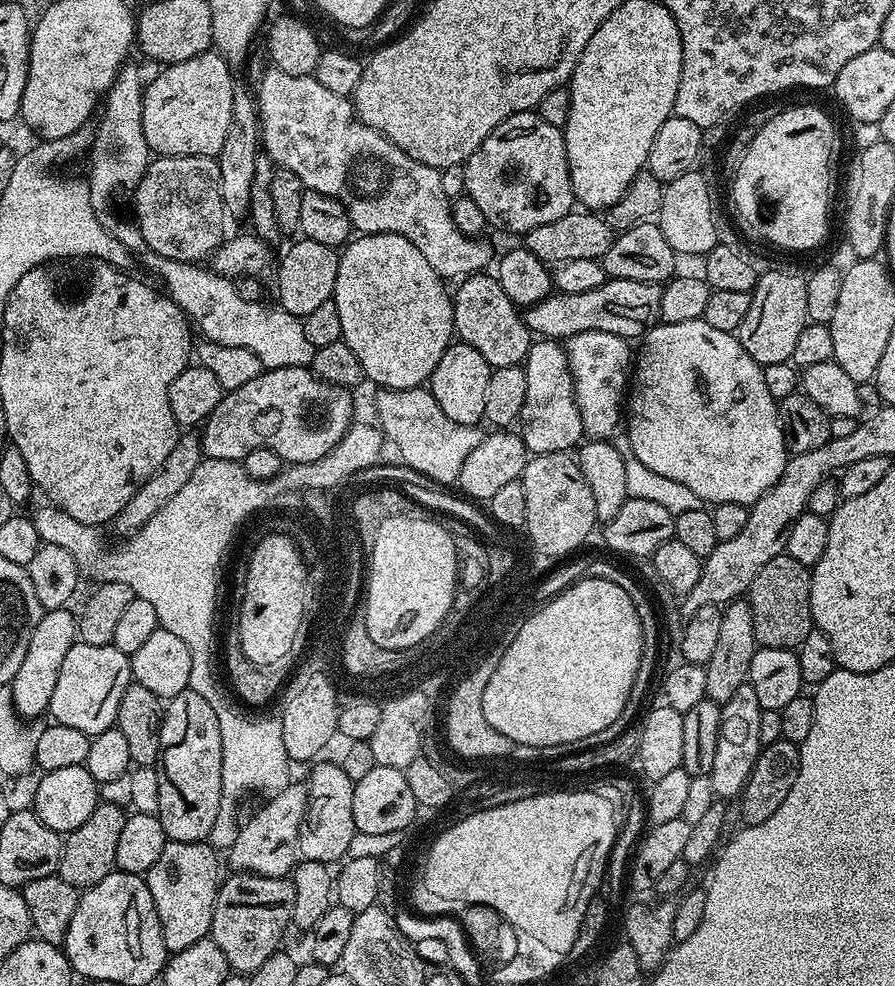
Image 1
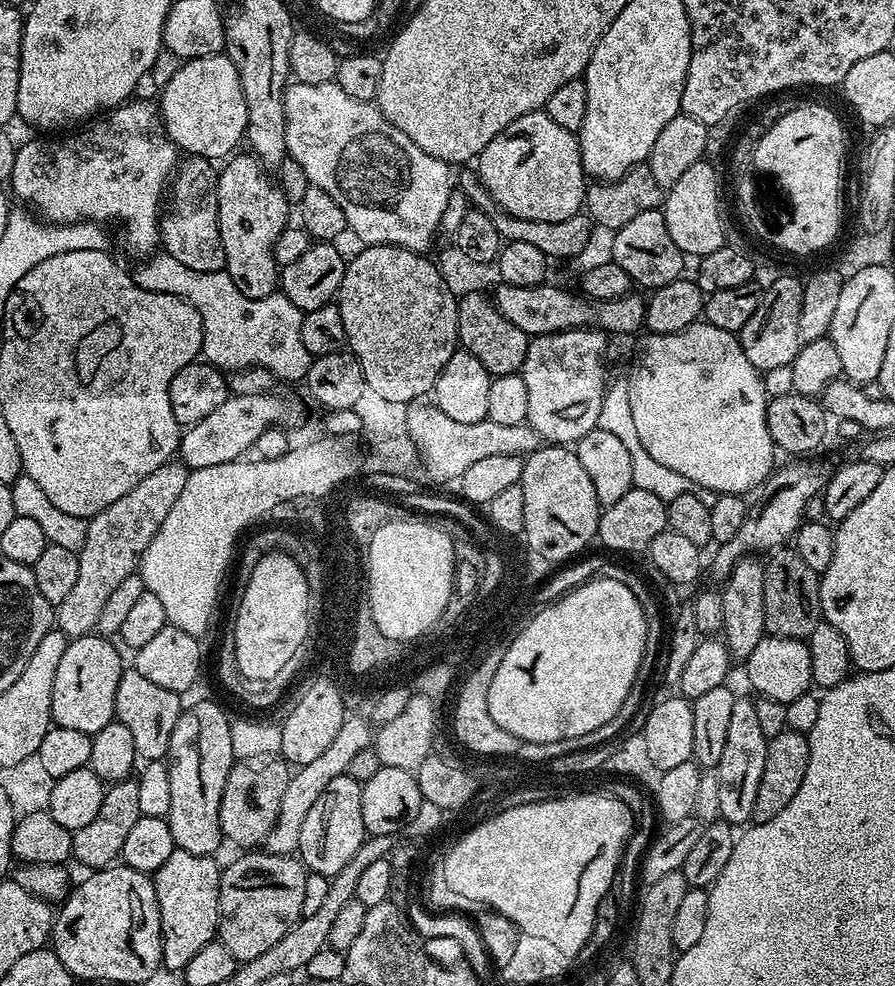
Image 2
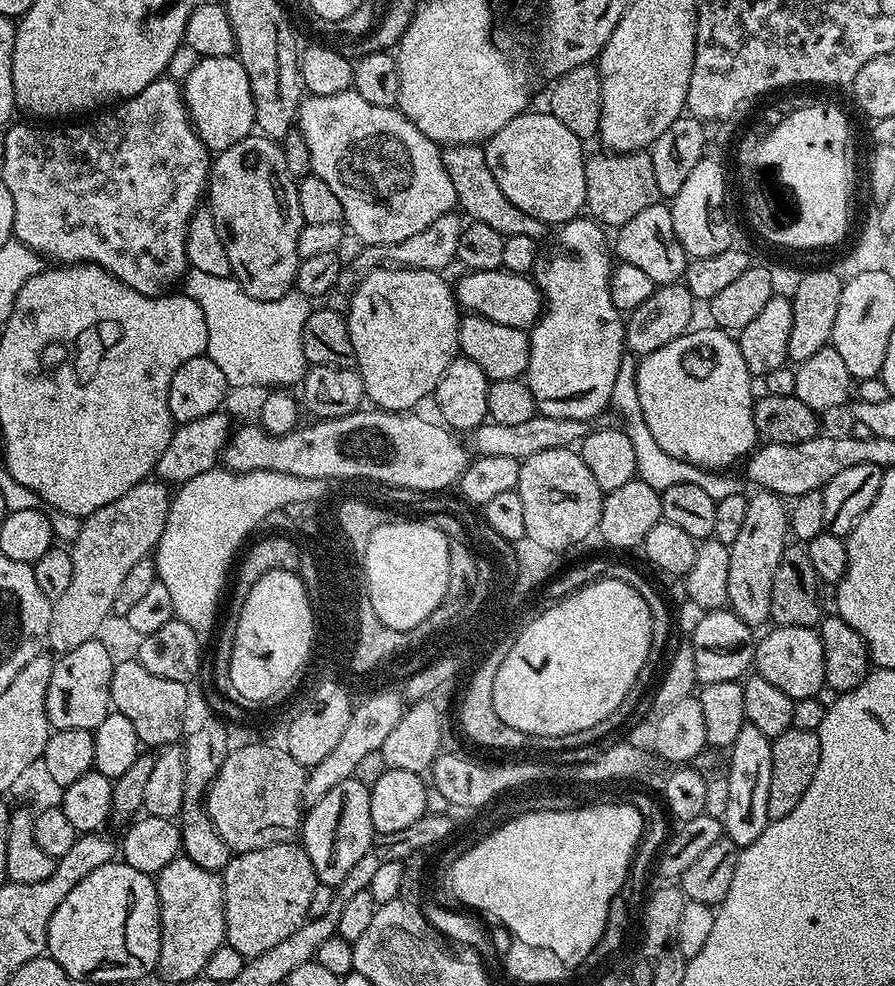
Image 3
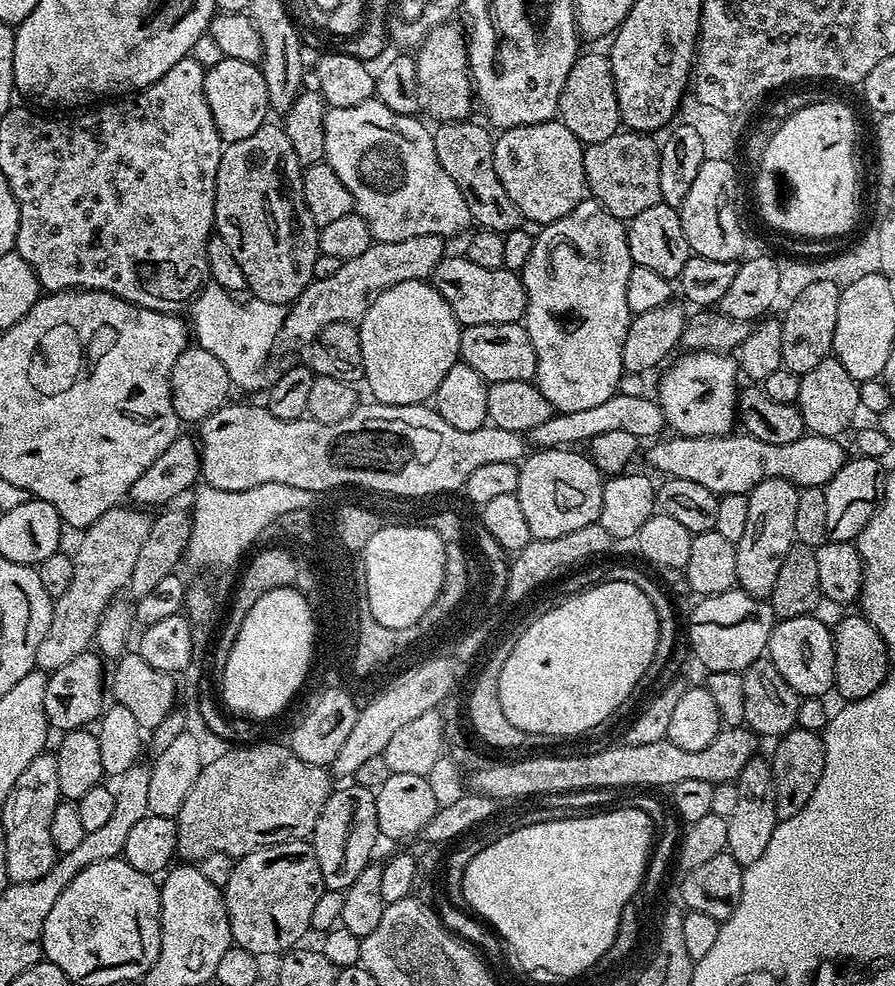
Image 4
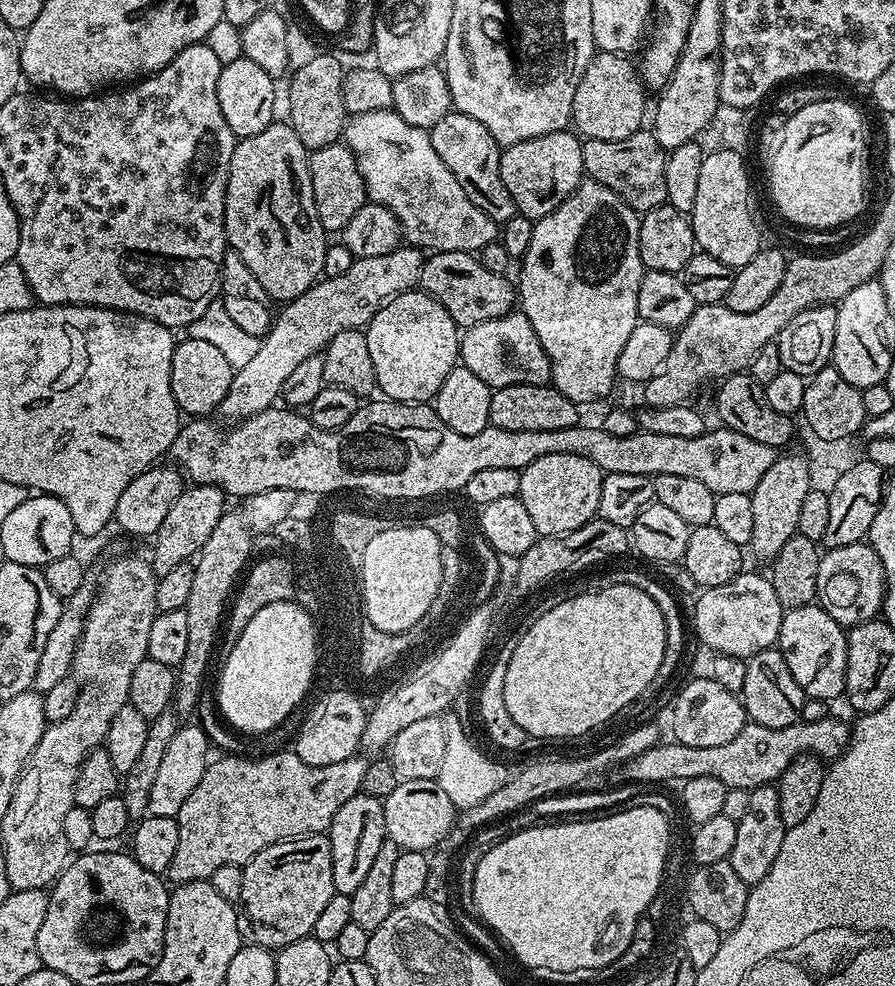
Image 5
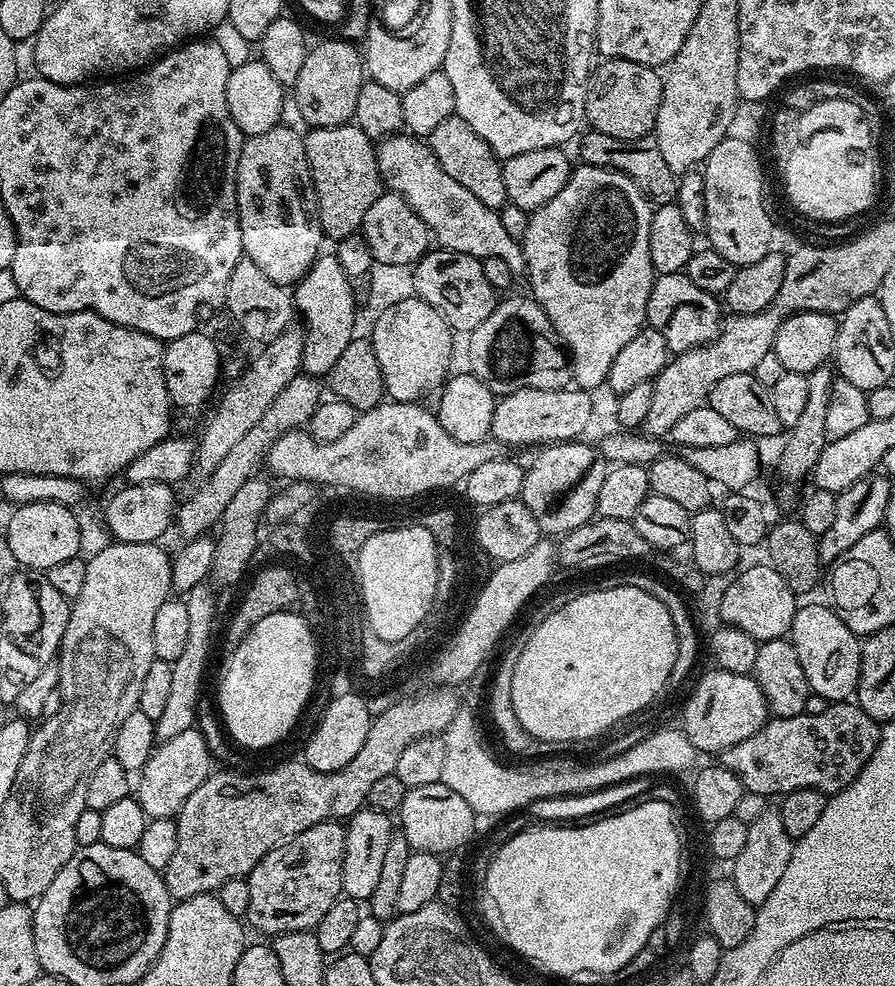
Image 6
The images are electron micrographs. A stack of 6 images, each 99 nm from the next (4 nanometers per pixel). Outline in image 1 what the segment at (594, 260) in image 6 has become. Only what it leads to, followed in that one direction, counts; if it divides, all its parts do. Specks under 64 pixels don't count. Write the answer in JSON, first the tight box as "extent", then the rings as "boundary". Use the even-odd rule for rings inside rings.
{"extent":[518,338,584,456],"boundary":[[[552,338],[537,339],[522,365],[526,374],[526,402],[522,402],[518,431],[532,456],[571,453],[584,436],[568,354],[561,345],[559,348],[556,344],[559,343]]]}

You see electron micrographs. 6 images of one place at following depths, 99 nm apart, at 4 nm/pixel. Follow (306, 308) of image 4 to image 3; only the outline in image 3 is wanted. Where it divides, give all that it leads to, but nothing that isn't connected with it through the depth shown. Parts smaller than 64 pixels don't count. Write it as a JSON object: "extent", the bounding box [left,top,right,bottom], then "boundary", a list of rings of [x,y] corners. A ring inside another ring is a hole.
{"extent":[339,210,465,294],"boundary":[[[453,210],[442,214],[442,218],[430,222],[430,226],[426,226],[426,230],[422,234],[414,234],[412,237],[406,238],[406,242],[389,244],[387,247],[383,244],[361,247],[359,249],[361,252],[353,258],[352,265],[349,268],[348,265],[341,267],[339,291],[342,290],[345,294],[351,293],[358,283],[358,278],[367,276],[373,268],[383,265],[385,261],[397,268],[417,268],[418,270],[443,273],[445,271],[444,268],[450,267],[456,260],[458,238],[462,238],[464,225],[465,221],[462,219],[461,213]]]}

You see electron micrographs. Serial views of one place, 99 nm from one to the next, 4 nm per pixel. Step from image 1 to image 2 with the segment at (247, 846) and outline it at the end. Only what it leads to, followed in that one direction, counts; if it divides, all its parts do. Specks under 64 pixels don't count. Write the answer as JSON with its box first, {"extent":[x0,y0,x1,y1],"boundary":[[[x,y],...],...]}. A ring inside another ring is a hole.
{"extent":[266,715,373,854],"boundary":[[[349,715],[342,722],[342,730],[338,730],[334,742],[330,742],[330,747],[321,756],[314,758],[314,762],[301,764],[291,773],[286,790],[282,794],[280,813],[266,841],[267,851],[292,854],[297,851],[296,847],[301,847],[300,839],[304,836],[304,827],[308,824],[312,807],[321,803],[324,791],[330,786],[330,782],[334,782],[334,778],[345,775],[353,757],[373,743],[373,725],[365,717],[364,720],[360,716]]]}

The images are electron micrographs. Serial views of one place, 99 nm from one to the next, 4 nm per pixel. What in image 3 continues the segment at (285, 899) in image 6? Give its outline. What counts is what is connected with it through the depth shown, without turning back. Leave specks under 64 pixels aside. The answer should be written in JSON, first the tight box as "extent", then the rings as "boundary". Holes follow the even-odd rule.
{"extent":[222,842,318,958],"boundary":[[[289,842],[286,844],[275,844],[274,846],[266,846],[265,848],[259,848],[258,850],[250,850],[249,852],[237,852],[235,855],[229,859],[227,866],[224,867],[224,871],[222,873],[222,879],[224,881],[224,939],[226,943],[230,946],[234,946],[234,950],[238,950],[238,954],[242,954],[245,958],[251,958],[253,956],[257,956],[258,954],[264,953],[265,950],[270,950],[273,946],[278,946],[278,942],[282,942],[285,938],[290,938],[290,934],[294,934],[294,930],[298,930],[298,926],[302,926],[305,920],[309,919],[308,911],[310,910],[310,901],[312,895],[314,895],[314,890],[316,889],[316,885],[318,883],[316,879],[316,871],[314,870],[314,866],[310,862],[310,858],[308,857],[308,848],[302,846],[299,848],[299,843]]]}

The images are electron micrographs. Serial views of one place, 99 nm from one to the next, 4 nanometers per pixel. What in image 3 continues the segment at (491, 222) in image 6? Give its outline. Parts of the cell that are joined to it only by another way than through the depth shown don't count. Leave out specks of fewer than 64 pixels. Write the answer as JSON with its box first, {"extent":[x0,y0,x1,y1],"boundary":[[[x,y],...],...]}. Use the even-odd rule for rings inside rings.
{"extent":[298,90,457,245],"boundary":[[[354,90],[325,96],[309,95],[300,101],[298,131],[306,138],[310,150],[311,175],[322,178],[322,182],[334,190],[338,202],[342,202],[343,223],[351,235],[353,232],[361,240],[361,245],[406,242],[406,238],[422,234],[430,222],[457,207],[450,174],[446,174],[446,166],[442,166],[441,145],[426,138],[414,122],[400,113],[399,107],[370,106],[370,102]]]}

